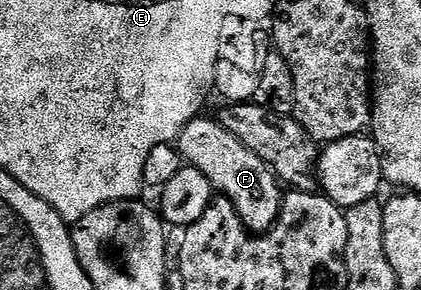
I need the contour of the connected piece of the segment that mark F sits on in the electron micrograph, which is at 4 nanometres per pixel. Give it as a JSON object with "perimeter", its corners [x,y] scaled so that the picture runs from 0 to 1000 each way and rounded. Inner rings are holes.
{"perimeter":[[[492,400],[461,407],[425,455],[418,500],[435,548],[470,583],[501,628],[506,652],[544,686],[575,766],[599,800],[644,793],[670,728],[675,641],[648,579],[608,538],[551,455],[532,445],[525,417]]]}

